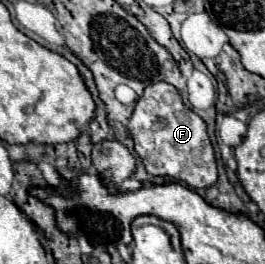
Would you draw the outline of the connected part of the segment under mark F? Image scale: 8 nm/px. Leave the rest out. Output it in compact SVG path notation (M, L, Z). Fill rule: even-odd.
M158 81L144 89L132 111L128 133L134 141L134 151L152 177L170 177L192 189L208 189L216 183L216 157L206 133L206 123L184 105L182 95L174 85Z

